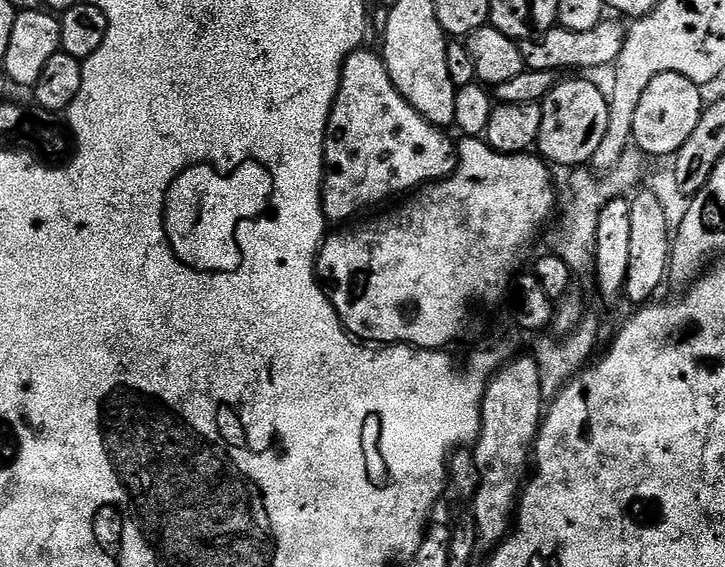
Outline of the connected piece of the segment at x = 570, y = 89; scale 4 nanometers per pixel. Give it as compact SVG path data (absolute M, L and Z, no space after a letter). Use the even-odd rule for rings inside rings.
M564 80L555 85L540 104L542 126L538 141L538 152L549 165L587 165L606 135L609 97L596 84L588 80ZM540 148L540 149L539 149Z

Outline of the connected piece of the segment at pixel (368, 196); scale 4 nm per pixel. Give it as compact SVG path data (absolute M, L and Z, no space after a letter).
M379 51L351 52L340 72L340 89L324 135L324 214L329 221L348 220L391 196L411 193L438 180L447 180L456 169L458 148L443 128L435 128L394 86Z

